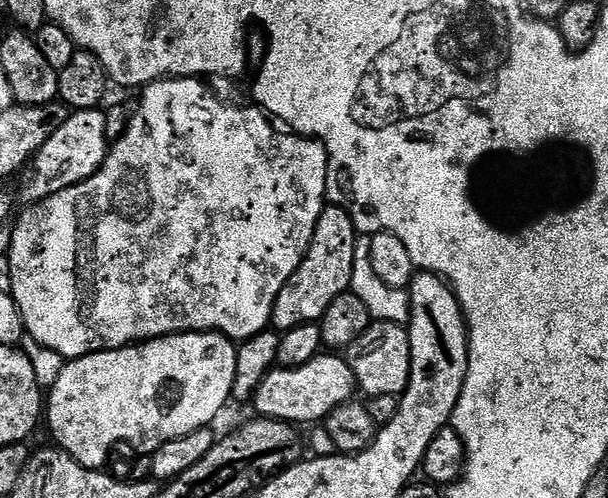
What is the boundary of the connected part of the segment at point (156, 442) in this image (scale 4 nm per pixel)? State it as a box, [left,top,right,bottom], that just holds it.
[44,331,238,469]

